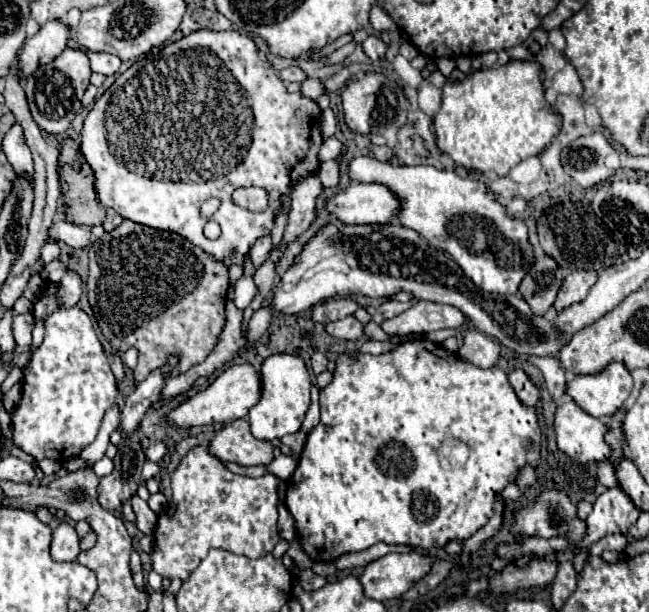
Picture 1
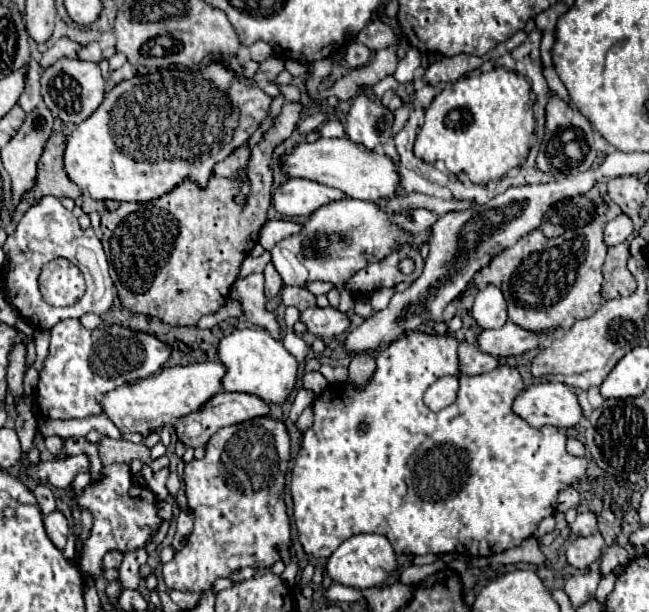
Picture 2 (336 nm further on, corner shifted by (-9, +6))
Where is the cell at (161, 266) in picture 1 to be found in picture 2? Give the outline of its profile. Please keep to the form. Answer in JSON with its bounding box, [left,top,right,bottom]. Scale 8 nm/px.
[101,102,303,326]

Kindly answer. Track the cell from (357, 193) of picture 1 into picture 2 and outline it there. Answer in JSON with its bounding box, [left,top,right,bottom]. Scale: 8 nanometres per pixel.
[273,178,347,216]

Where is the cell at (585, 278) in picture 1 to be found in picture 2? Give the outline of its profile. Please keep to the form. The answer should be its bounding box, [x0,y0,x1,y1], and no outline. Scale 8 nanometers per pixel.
[605,214,633,248]

